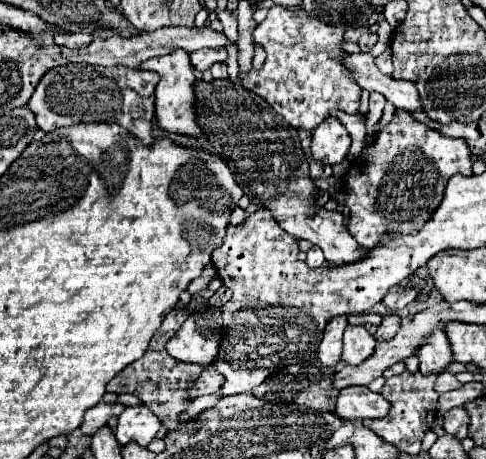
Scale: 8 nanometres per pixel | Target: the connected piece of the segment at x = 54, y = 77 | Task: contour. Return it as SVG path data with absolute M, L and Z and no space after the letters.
M88 64L60 66L42 76L42 82L34 90L28 108L36 114L38 128L44 132L82 122L108 122L120 124L150 146L154 144L150 132L154 124L154 88L158 80L160 76L156 72L136 68L114 68L114 72L110 72L108 68Z

